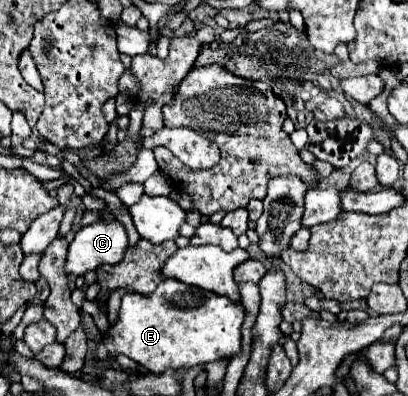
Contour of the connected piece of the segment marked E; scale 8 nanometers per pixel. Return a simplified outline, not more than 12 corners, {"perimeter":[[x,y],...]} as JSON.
{"perimeter":[[164,280],[124,294],[96,360],[152,374],[240,352],[242,304]]}

